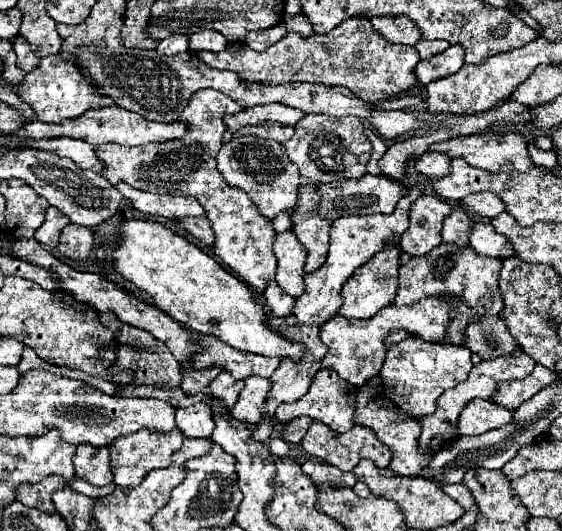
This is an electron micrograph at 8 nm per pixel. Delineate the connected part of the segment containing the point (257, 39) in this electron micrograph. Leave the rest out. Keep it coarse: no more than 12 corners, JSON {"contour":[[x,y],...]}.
{"contour":[[280,22],[268,30],[251,31],[246,44],[252,50],[266,50],[286,34]]}

